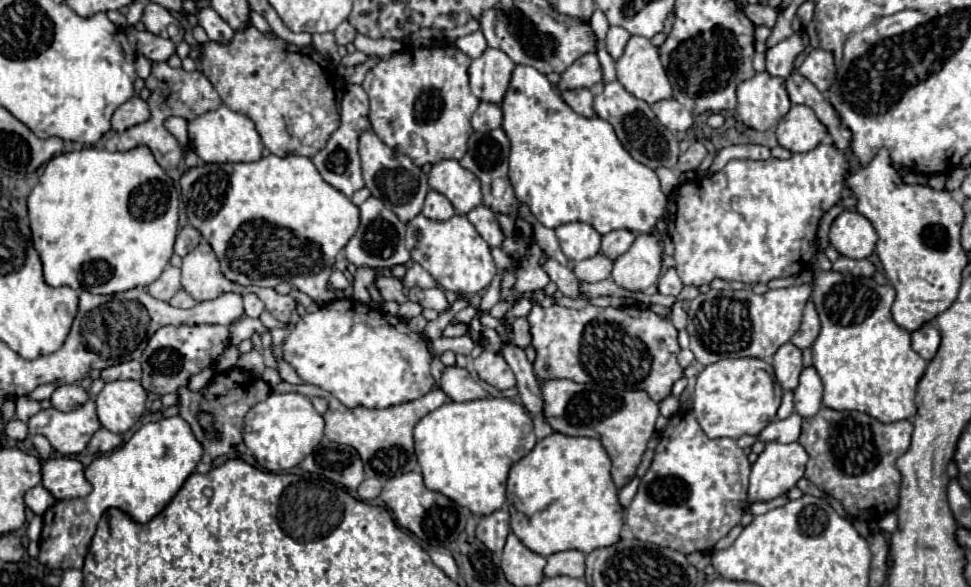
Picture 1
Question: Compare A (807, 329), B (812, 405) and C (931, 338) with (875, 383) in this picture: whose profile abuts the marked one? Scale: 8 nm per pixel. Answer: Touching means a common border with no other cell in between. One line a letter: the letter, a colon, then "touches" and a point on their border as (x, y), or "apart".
A: touches (819, 320)
B: touches (821, 383)
C: touches (914, 349)

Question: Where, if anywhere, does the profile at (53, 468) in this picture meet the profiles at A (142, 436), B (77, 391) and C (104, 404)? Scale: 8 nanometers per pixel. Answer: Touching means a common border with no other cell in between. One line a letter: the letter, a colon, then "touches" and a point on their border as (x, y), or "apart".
A: touches (80, 496)
B: apart
C: apart

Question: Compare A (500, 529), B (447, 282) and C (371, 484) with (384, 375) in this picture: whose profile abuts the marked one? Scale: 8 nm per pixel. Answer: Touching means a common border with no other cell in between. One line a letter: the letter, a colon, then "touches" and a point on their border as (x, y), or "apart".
A: apart
B: apart
C: apart

